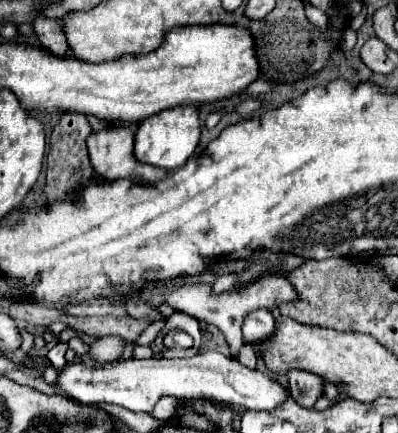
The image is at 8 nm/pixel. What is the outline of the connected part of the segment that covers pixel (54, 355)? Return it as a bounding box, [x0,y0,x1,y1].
[48,343,68,369]

